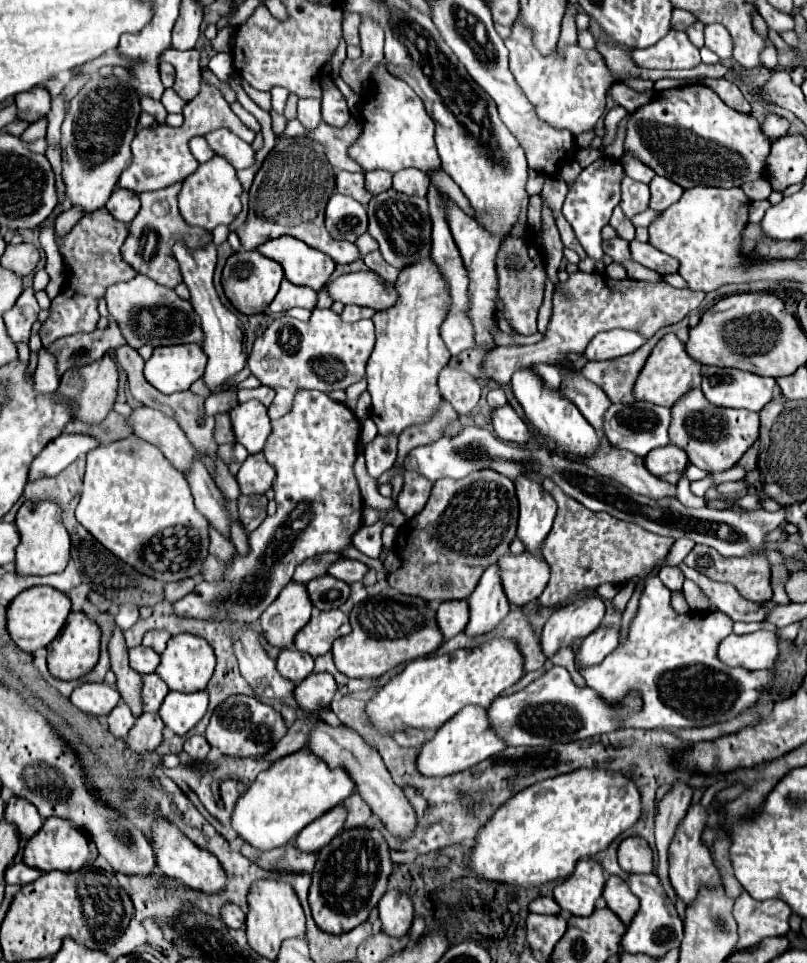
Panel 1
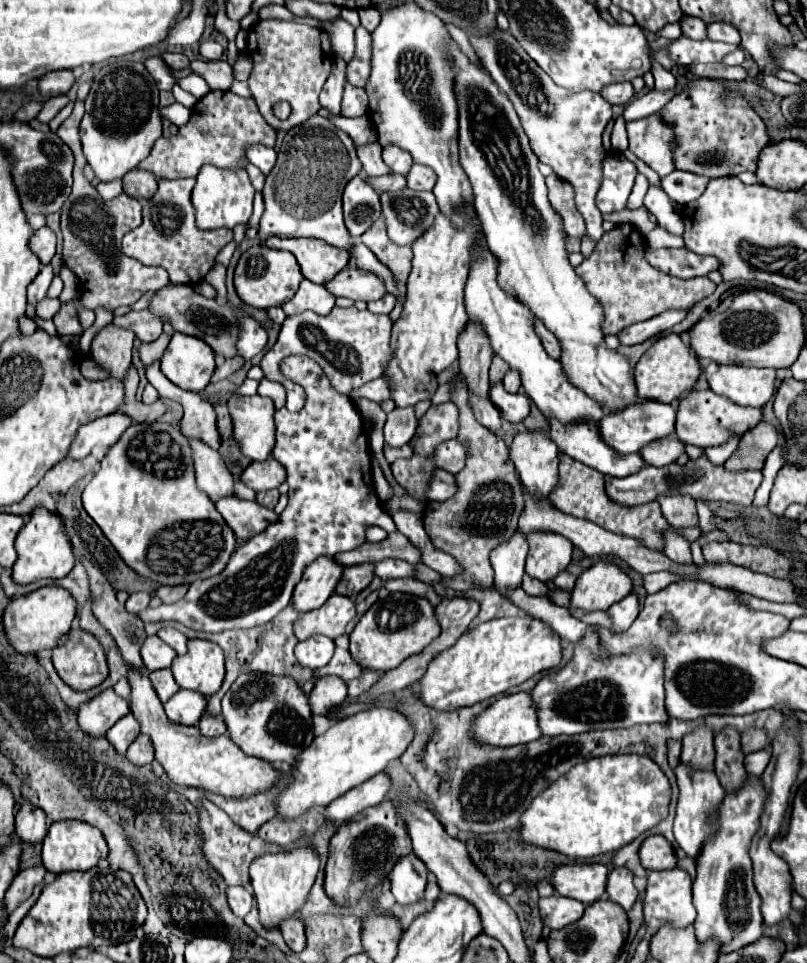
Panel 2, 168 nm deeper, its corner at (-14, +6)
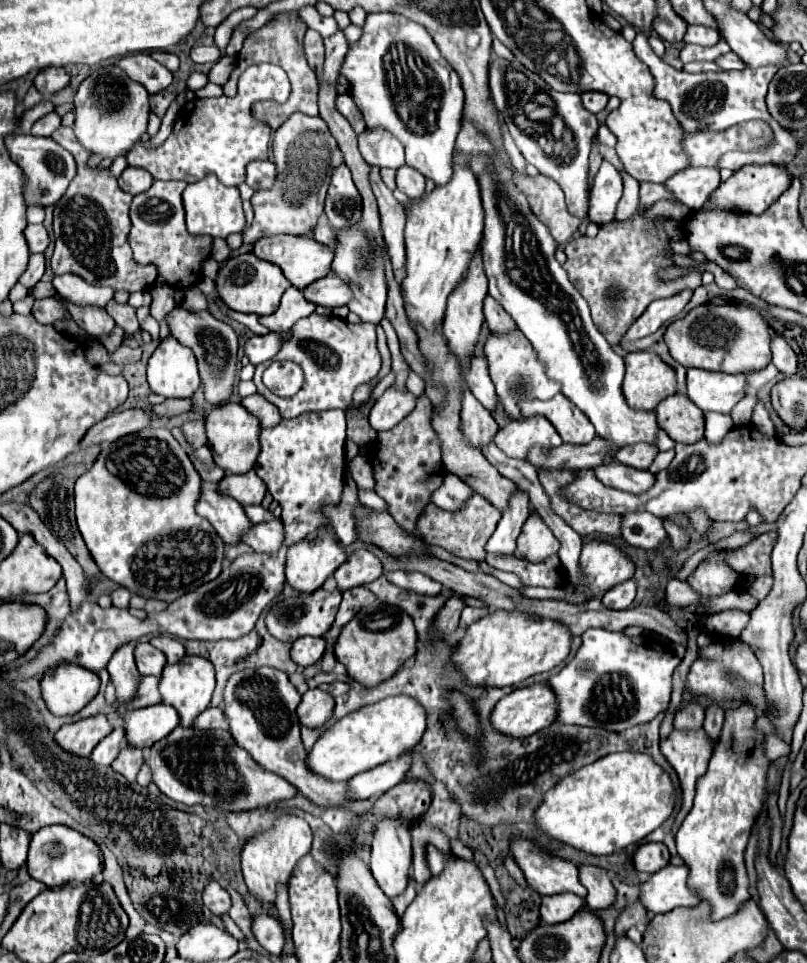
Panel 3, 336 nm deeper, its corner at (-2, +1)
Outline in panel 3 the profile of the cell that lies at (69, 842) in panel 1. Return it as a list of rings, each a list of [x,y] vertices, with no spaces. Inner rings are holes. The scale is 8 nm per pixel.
[[[50,825],[32,833],[26,867],[30,877],[48,887],[62,887],[70,881],[84,883],[102,871],[102,853],[98,845],[80,831],[64,825]]]

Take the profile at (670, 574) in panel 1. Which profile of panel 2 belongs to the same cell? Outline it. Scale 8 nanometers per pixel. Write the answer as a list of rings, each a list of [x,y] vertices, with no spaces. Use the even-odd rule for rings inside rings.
[[[668,536],[668,544],[666,544],[666,548],[664,548],[664,554],[666,554],[672,562],[676,562],[676,564],[680,564],[680,566],[692,564],[690,544],[688,544],[688,540],[680,540],[680,536]]]

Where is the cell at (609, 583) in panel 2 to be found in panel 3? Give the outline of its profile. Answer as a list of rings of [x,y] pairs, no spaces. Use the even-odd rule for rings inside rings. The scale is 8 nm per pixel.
[[[590,541],[582,547],[580,565],[586,573],[586,585],[576,591],[584,591],[592,597],[602,595],[612,585],[622,583],[634,575],[634,561],[614,543]]]

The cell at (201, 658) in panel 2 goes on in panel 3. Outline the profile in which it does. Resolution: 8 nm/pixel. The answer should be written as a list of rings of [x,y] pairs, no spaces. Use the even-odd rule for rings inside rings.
[[[186,655],[182,661],[166,665],[160,677],[158,691],[162,695],[162,703],[172,705],[178,715],[180,715],[180,725],[182,727],[192,727],[194,719],[210,705],[210,697],[214,691],[214,669],[212,663],[204,657],[192,657]]]

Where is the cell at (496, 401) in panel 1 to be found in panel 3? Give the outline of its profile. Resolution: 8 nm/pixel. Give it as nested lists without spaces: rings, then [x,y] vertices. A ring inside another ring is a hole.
[[[514,329],[510,333],[490,333],[484,343],[484,355],[490,365],[490,379],[496,387],[498,401],[502,403],[508,419],[522,417],[518,399],[526,395],[526,389],[528,389],[528,399],[540,399],[540,401],[548,401],[556,393],[560,393],[560,383],[546,375],[546,365],[538,359],[532,343],[524,337],[522,331]]]

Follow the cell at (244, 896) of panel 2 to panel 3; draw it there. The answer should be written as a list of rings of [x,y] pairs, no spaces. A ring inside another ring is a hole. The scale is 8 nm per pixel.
[[[210,881],[206,887],[204,887],[204,893],[202,893],[202,899],[204,899],[204,905],[214,913],[214,915],[222,915],[230,909],[230,895],[228,891],[218,885],[216,881]]]

